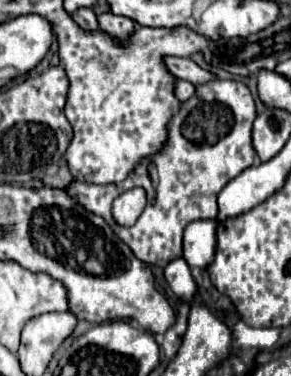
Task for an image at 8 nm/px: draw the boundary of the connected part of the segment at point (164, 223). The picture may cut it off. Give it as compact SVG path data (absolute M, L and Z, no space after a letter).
M211 81L197 85L195 95L181 103L179 113L171 119L169 141L161 153L143 159L121 183L95 185L73 181L67 193L87 211L101 215L109 223L109 207L113 199L133 187L143 187L147 191L147 207L137 223L131 227L113 225L113 231L131 247L137 259L147 265L165 267L169 261L181 257L185 225L197 219L215 219L219 211L219 191L243 169L255 163L257 153L251 145L255 115L255 101L243 81Z

